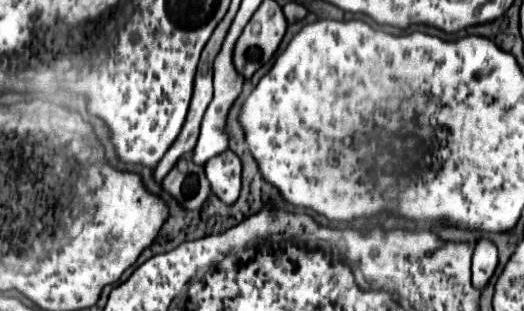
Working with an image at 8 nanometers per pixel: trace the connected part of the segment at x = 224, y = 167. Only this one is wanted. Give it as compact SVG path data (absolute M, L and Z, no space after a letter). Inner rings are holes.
M230 149L206 163L210 191L226 205L232 205L232 201L236 201L240 195L240 169L240 159Z

